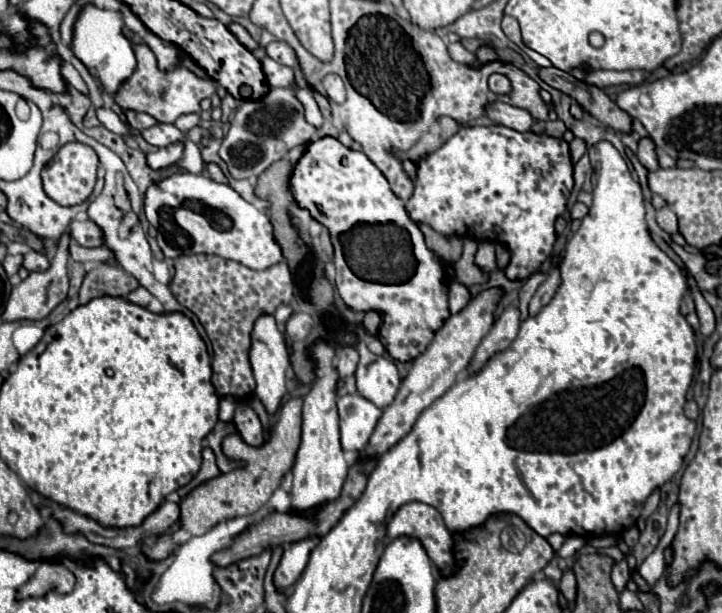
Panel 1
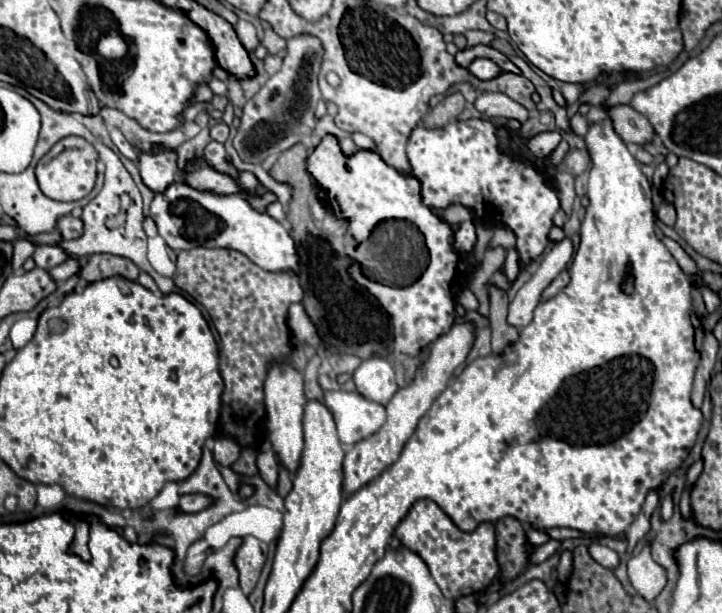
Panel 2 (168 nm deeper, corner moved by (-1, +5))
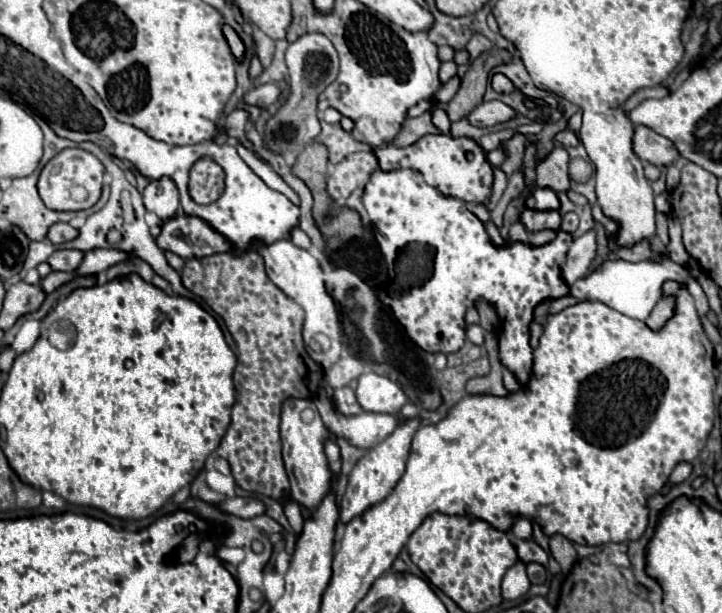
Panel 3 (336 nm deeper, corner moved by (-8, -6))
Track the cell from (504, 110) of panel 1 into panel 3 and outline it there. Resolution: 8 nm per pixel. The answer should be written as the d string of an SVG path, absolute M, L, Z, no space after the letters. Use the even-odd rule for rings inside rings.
M487 101L487 103L481 103L479 107L475 107L467 115L467 121L477 127L491 127L497 123L505 123L513 117L515 117L515 111L509 105L505 105L501 101Z

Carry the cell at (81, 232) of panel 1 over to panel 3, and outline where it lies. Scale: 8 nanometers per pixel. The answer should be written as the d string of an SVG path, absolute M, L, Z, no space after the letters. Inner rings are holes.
M53 223L47 231L47 239L53 243L53 245L61 245L61 243L67 243L71 239L77 237L77 229L73 229L69 223Z

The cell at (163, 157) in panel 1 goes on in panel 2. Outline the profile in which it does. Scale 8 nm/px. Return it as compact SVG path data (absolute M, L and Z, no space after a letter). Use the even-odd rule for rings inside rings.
M164 150L164 152L142 152L140 154L140 176L144 184L152 192L164 192L176 178L178 178L178 168L176 168L178 154L174 150Z

